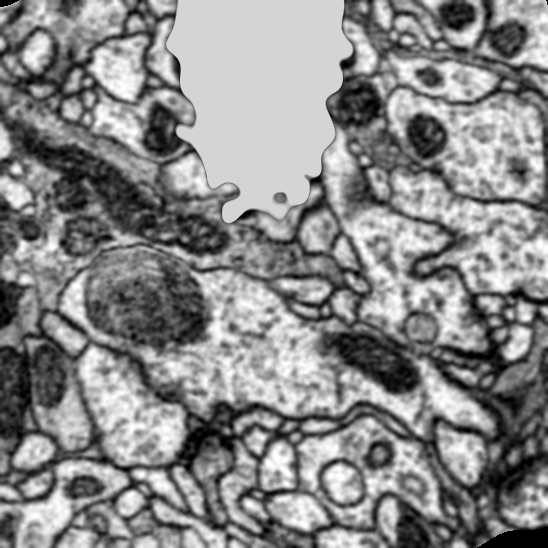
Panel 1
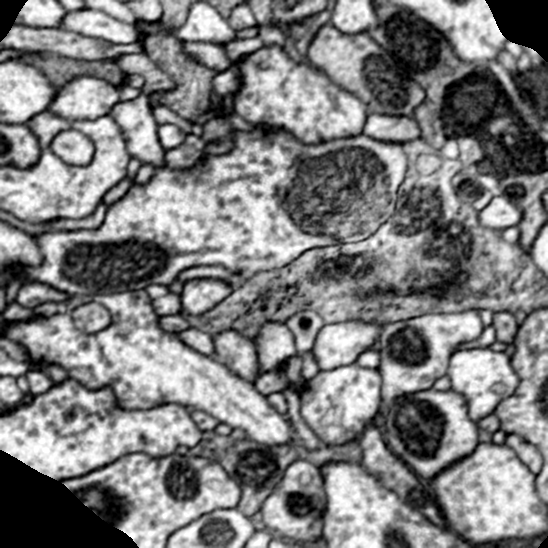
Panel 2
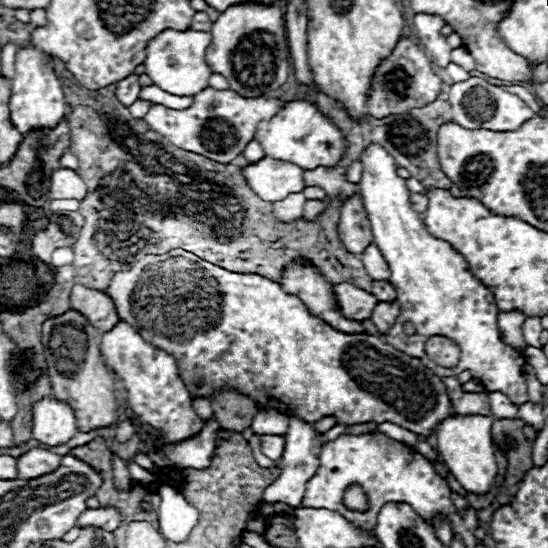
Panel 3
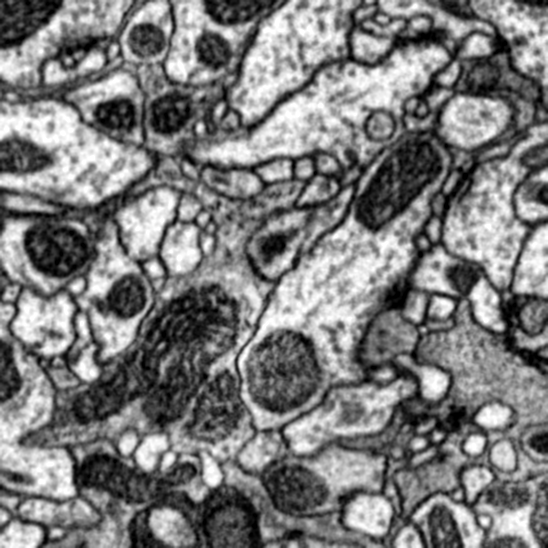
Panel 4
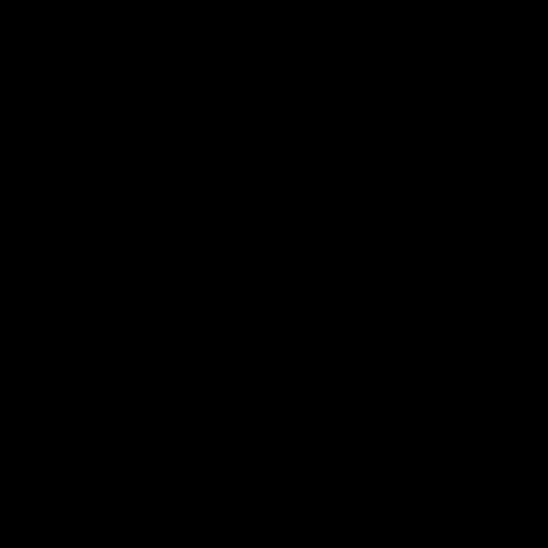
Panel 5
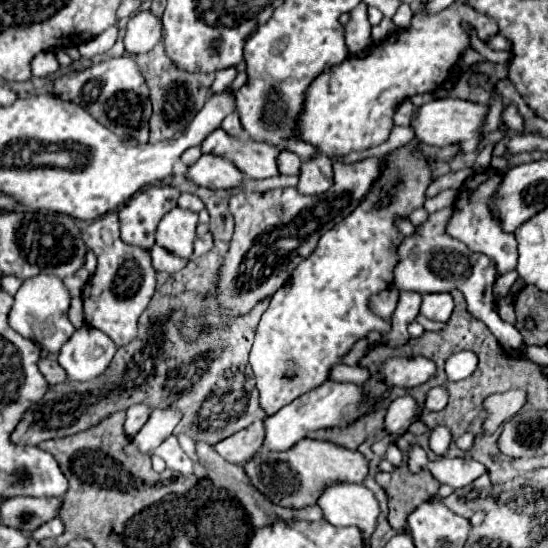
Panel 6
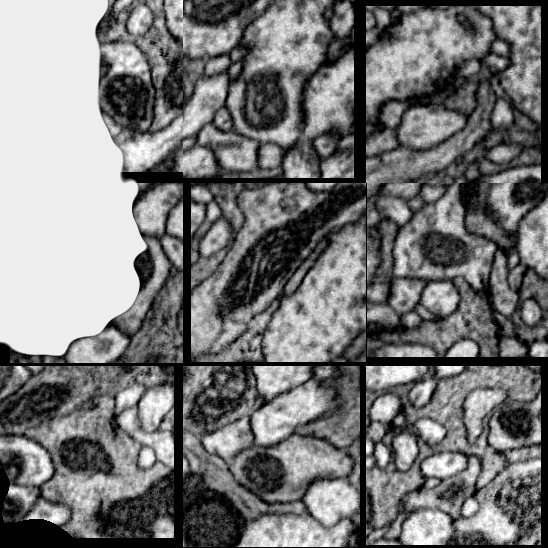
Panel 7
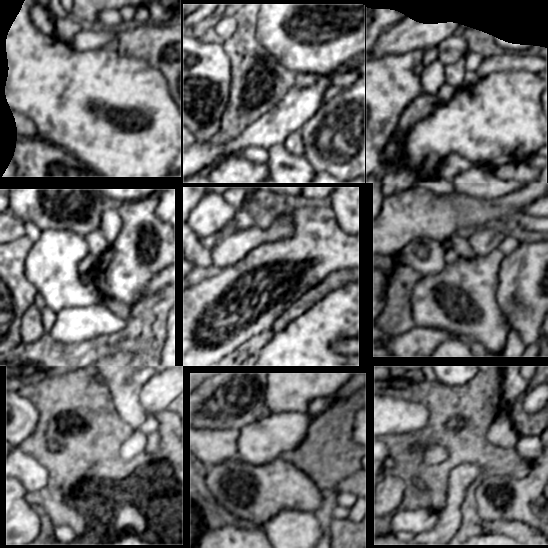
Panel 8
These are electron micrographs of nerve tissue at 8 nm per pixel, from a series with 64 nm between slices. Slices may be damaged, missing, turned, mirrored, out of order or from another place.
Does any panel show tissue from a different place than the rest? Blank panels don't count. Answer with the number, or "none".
none

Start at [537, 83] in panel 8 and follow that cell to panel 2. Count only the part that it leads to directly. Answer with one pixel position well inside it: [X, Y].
[145, 365]

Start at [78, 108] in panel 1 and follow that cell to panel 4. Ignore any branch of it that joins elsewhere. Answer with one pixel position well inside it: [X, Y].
[62, 378]

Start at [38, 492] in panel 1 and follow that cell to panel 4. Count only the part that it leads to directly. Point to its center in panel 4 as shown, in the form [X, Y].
[409, 546]

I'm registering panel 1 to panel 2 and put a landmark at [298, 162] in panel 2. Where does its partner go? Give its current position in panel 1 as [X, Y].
[162, 347]

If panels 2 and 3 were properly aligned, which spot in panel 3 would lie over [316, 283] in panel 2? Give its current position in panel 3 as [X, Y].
[246, 242]

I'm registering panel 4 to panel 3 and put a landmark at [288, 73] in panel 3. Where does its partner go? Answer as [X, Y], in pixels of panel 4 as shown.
[79, 222]

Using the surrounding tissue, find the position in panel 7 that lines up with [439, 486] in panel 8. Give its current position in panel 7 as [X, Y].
[449, 423]

